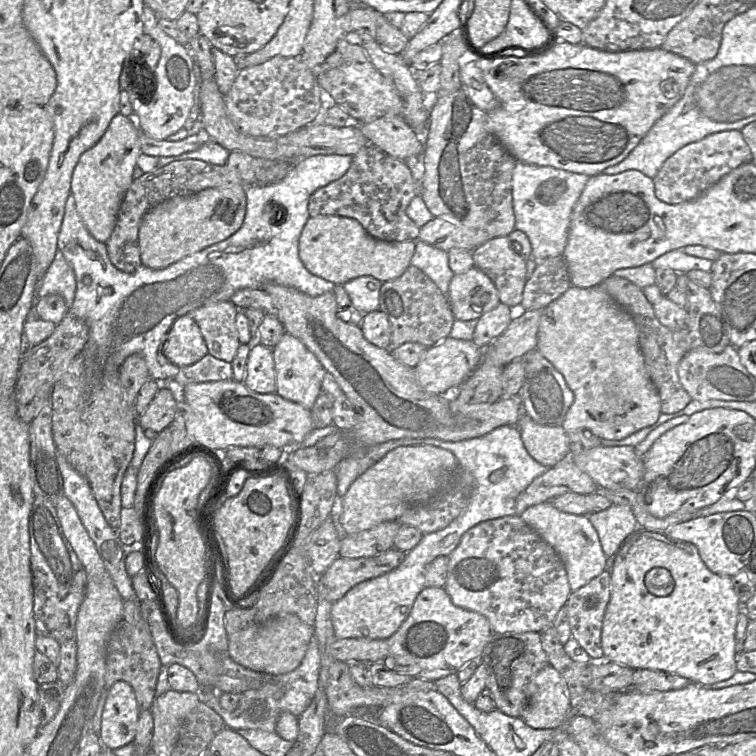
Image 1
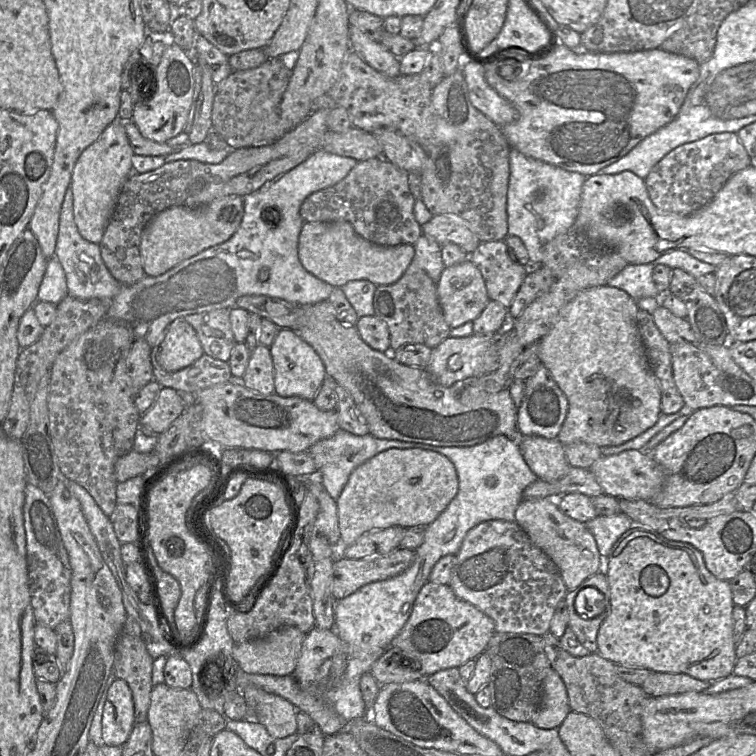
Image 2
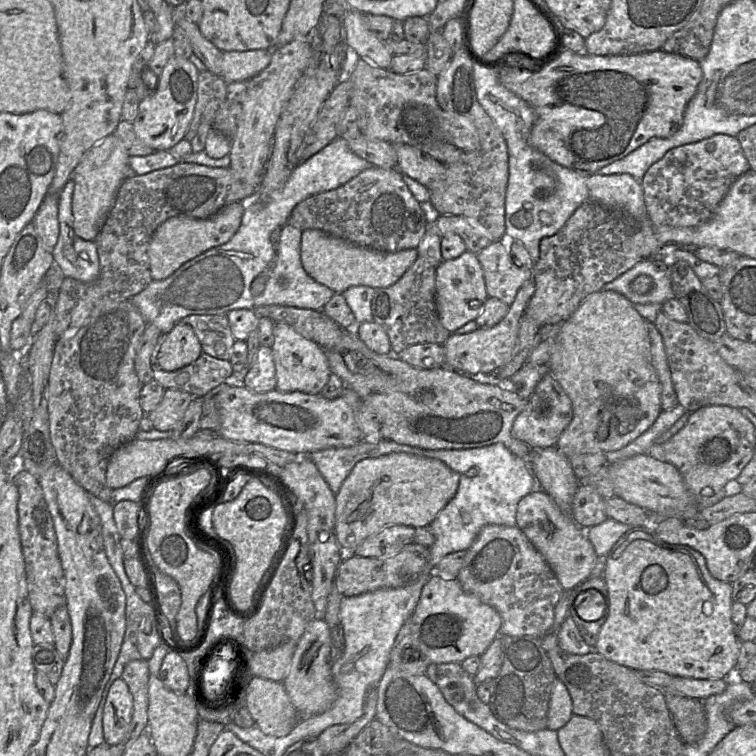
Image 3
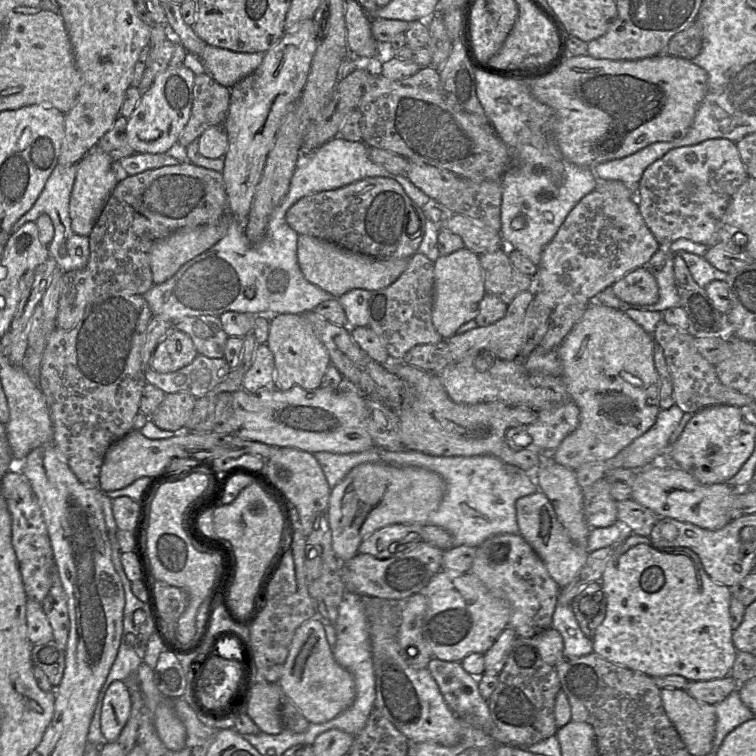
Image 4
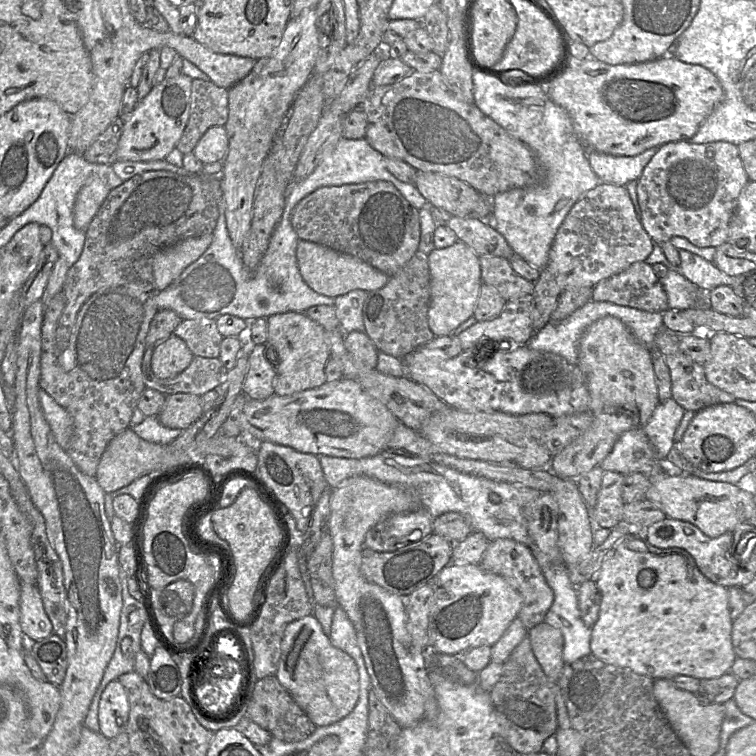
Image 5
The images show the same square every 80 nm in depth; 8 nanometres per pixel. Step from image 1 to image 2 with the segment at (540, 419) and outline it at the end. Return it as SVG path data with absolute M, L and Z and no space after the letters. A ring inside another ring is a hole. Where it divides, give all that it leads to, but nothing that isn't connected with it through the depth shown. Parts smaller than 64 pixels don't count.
M542 363L536 372L524 381L524 396L517 410L517 428L522 436L540 436L557 439L568 412L568 399L559 388L551 372Z

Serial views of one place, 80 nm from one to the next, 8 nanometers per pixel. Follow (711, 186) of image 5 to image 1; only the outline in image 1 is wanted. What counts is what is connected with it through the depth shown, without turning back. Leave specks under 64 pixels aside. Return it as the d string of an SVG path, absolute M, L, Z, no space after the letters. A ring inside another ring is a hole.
M740 130L710 134L680 148L663 163L653 178L655 195L660 201L670 205L691 201L707 191L723 176L751 161L751 150Z

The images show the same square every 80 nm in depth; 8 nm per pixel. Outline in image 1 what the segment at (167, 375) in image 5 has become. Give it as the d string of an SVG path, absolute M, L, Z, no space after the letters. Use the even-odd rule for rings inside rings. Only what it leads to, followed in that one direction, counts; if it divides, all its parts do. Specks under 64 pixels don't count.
M188 314L173 322L160 351L169 363L180 368L193 365L208 354L200 329Z

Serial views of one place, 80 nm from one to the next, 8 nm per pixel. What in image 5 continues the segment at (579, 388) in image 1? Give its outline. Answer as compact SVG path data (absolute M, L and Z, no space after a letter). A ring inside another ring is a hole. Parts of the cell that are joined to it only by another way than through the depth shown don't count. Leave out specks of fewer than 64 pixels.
M606 316L589 326L579 343L577 364L587 381L592 423L552 457L550 470L561 479L577 479L599 466L623 433L643 429L660 403L652 350L640 343L616 317Z

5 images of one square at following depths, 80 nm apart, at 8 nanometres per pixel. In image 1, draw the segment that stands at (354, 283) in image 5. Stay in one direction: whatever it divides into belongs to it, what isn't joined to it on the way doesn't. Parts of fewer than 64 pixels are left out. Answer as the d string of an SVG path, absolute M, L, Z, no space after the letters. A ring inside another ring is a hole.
M319 215L310 217L299 239L299 257L312 274L335 285L359 276L369 275L387 282L400 277L408 268L415 252L415 241L382 241L373 238L355 219Z

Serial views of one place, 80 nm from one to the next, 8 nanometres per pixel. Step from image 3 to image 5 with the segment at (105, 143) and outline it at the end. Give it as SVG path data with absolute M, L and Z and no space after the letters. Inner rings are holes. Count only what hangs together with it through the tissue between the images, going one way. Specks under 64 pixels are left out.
M91 176L80 189L73 208L73 222L78 230L87 230L111 190L97 176Z

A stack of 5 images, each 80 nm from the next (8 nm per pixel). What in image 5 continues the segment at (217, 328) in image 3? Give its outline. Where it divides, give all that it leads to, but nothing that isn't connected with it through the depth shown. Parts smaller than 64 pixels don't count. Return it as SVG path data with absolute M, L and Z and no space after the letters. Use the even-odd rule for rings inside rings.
M209 318L182 320L175 328L173 335L181 338L191 350L194 356L205 358L218 358L220 354L220 344L223 336L217 329L216 320Z

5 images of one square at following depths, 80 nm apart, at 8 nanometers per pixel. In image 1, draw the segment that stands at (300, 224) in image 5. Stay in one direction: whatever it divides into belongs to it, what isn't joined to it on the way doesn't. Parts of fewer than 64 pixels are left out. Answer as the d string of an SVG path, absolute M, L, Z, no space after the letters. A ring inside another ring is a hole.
M368 144L359 150L347 172L338 180L317 189L309 198L310 217L336 215L357 220L373 238L382 241L416 241L420 228L406 214L412 199L419 195L407 162Z

